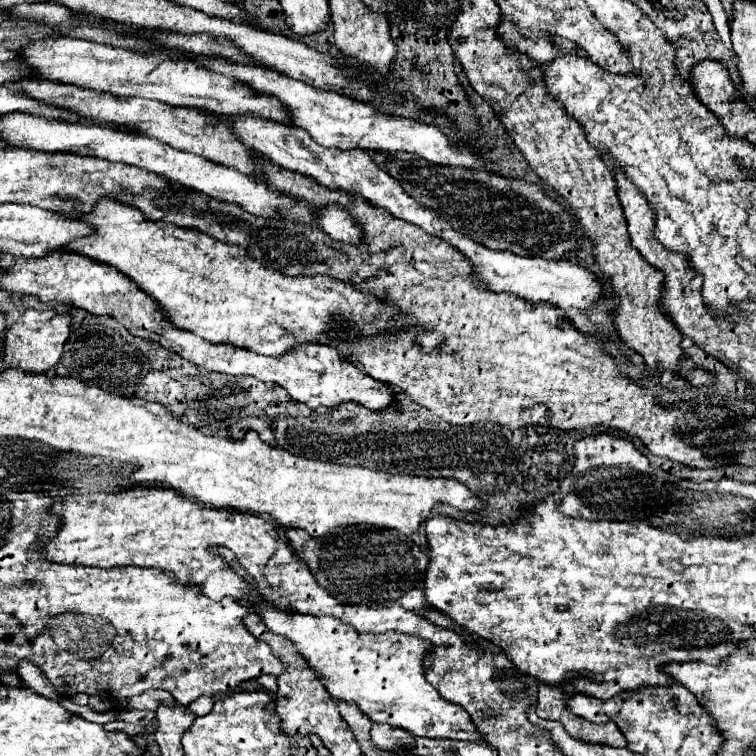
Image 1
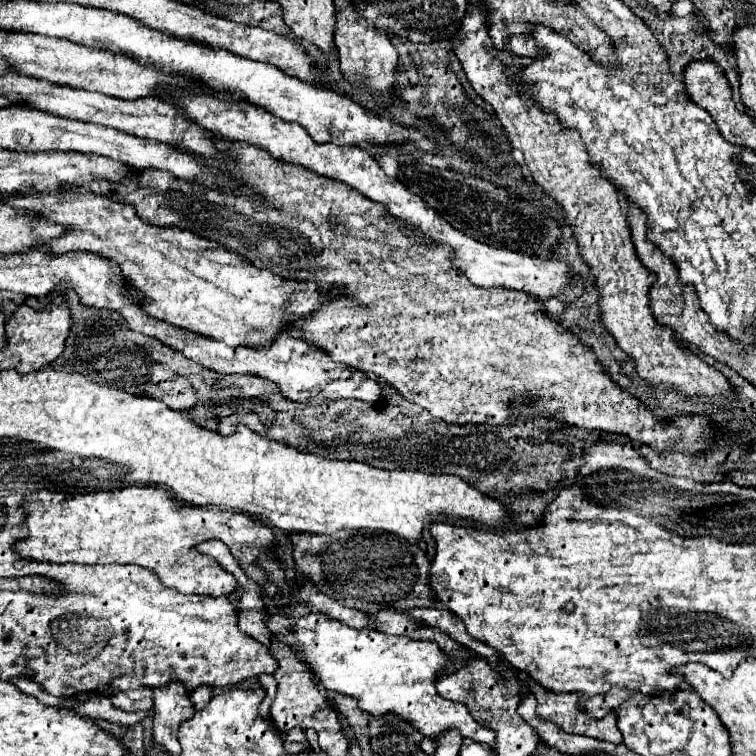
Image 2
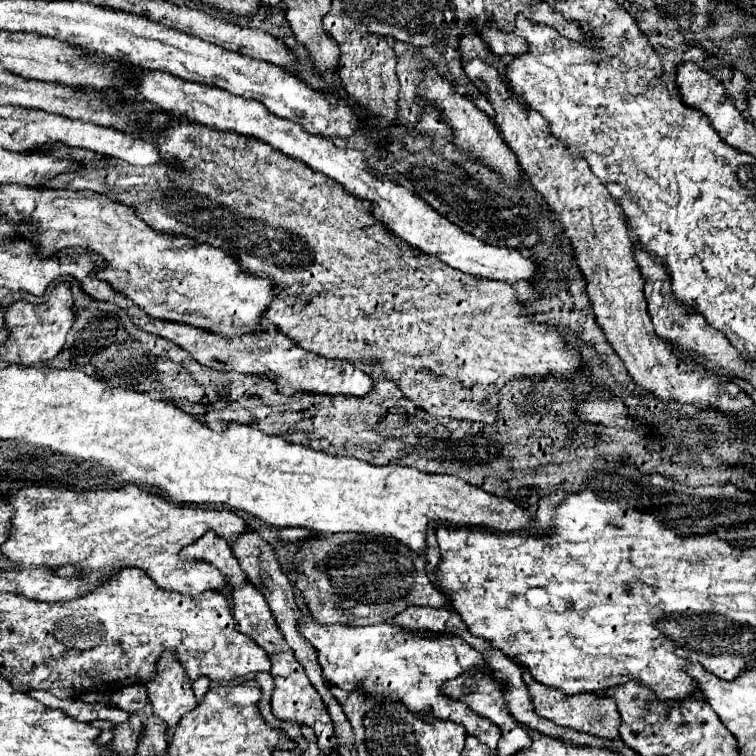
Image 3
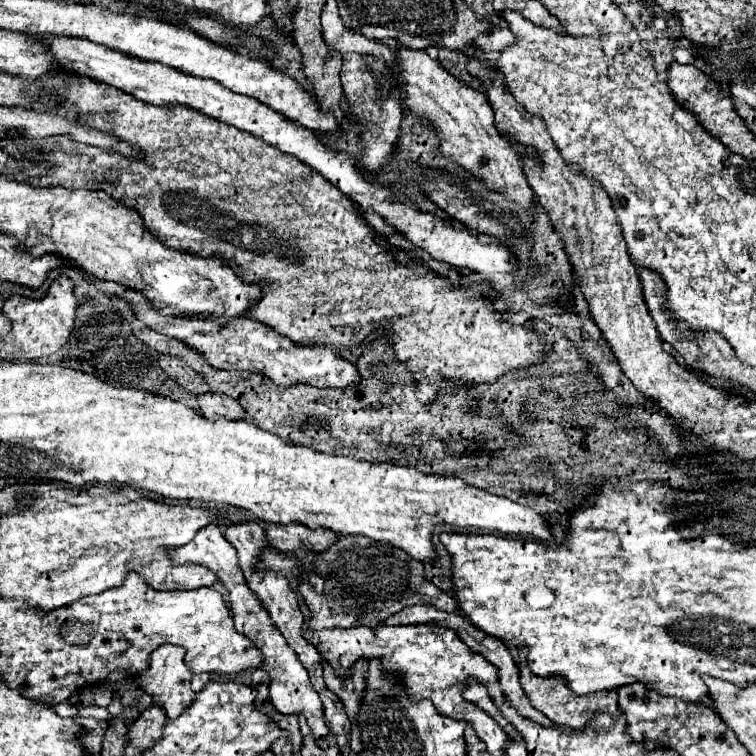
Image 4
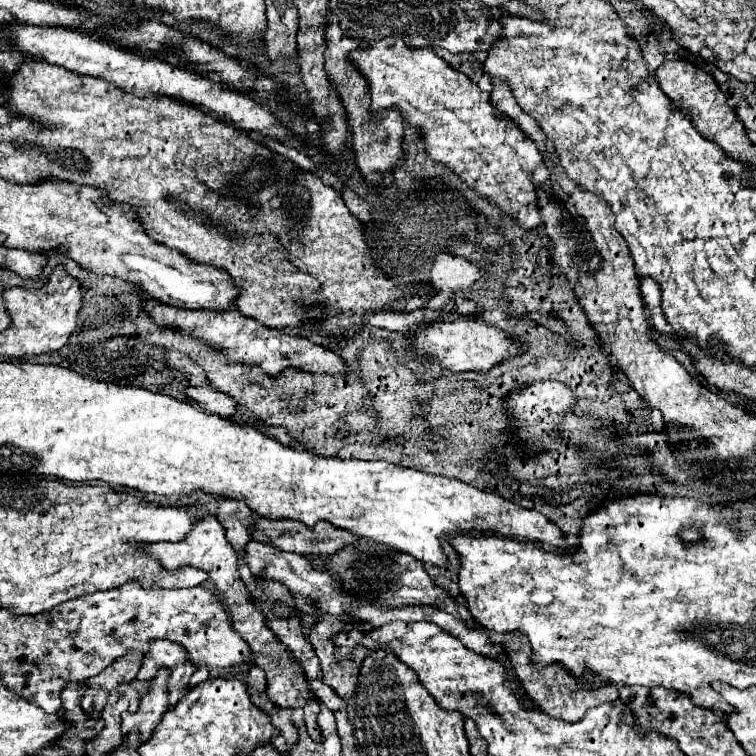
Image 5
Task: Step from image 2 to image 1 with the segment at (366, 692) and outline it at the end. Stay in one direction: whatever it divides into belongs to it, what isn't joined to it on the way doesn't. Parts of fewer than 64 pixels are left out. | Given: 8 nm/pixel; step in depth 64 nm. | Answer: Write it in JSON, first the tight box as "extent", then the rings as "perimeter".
{"extent":[264,608,482,740],"perimeter":[[[264,608],[264,624],[270,632],[290,638],[310,668],[320,676],[326,690],[346,702],[354,702],[372,722],[400,726],[416,736],[450,738],[450,740],[482,740],[468,712],[458,704],[444,700],[426,680],[424,660],[432,654],[432,644],[416,636],[360,634],[352,626],[330,618],[300,612],[284,612]]]}

